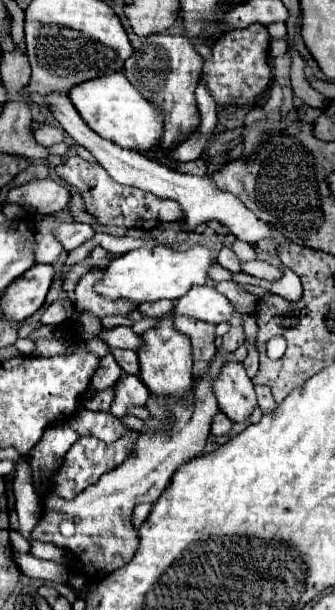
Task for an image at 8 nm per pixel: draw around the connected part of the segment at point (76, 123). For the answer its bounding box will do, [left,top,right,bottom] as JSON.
[44,93,272,245]

